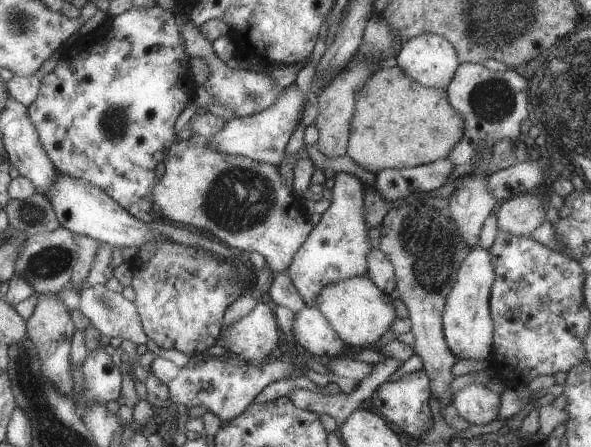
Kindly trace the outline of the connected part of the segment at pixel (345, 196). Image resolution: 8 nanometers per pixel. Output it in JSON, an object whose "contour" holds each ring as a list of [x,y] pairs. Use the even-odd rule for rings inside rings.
{"contour":[[[336,173],[330,206],[299,247],[287,269],[307,307],[318,306],[318,295],[324,287],[351,277],[368,276],[368,254],[377,240],[369,233],[369,224],[365,219],[365,190],[367,186],[361,179],[348,173]]]}

